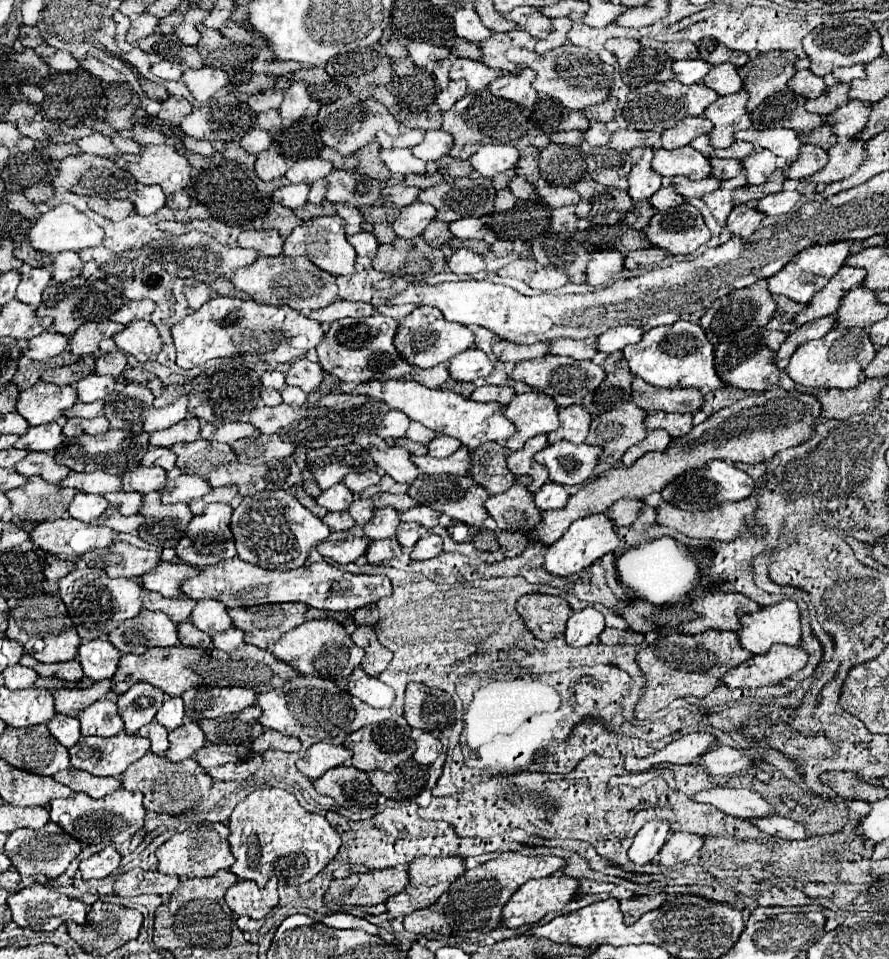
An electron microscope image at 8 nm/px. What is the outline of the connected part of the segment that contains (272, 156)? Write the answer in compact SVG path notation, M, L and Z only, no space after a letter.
M267 150L267 152L261 152L257 154L257 162L255 162L255 172L261 180L277 180L277 178L283 178L285 172L287 172L287 160L273 152L273 150Z

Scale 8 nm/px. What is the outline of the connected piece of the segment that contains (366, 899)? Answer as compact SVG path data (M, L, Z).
M407 866L371 870L365 874L353 872L343 880L331 880L325 892L325 906L375 906L385 902L389 896L403 892L407 880Z

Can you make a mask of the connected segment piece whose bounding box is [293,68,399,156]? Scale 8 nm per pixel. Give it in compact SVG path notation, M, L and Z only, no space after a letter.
M307 68L307 70L297 70L293 74L293 80L305 80L309 86L309 94L313 96L313 82L315 82L315 92L317 92L317 82L319 82L319 100L325 100L321 104L321 114L317 116L317 124L321 130L321 140L325 146L335 148L343 156L351 156L359 148L367 146L379 130L385 130L391 136L399 136L399 122L393 118L393 114L375 98L359 100L351 94L351 90L343 84L331 78L325 68Z

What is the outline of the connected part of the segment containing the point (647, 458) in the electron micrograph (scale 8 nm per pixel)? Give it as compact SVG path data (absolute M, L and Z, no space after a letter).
M783 388L759 392L737 400L735 404L711 414L705 422L693 426L687 436L673 438L663 452L643 454L631 468L611 468L587 484L583 484L569 500L563 510L543 512L543 524L535 530L539 540L553 544L567 532L567 528L577 520L597 512L607 512L611 504L623 498L645 498L653 492L661 492L679 474L705 466L711 460L725 462L763 462L771 460L775 454L787 448L795 448L807 442L815 434L815 426L821 418L819 400L805 392L787 392Z

